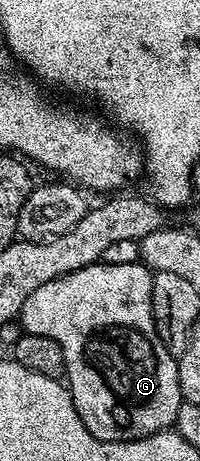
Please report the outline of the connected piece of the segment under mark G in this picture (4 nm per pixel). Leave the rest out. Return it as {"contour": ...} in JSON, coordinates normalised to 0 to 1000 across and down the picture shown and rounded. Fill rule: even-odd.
{"contour":[[[690,566],[635,575],[460,570],[375,592],[335,592],[235,618],[195,618],[135,653],[95,698],[150,727],[255,731],[315,757],[320,820],[375,887],[445,937],[495,957],[630,961],[725,952],[780,935],[850,933],[880,920],[915,872],[885,779],[825,755],[795,731],[755,670],[765,588]]]}

